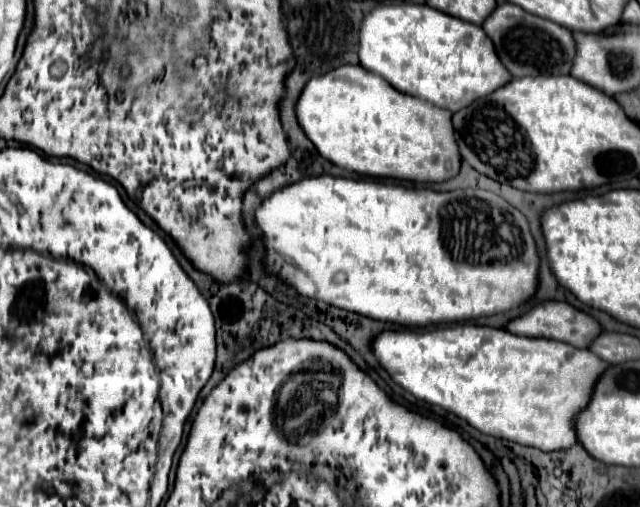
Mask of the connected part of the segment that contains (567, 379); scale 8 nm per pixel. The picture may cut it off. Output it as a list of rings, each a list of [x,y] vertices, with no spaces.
[[[447,325],[425,333],[383,331],[373,341],[373,351],[393,381],[403,385],[417,399],[441,405],[485,435],[541,451],[561,451],[579,443],[575,435],[575,419],[591,401],[595,379],[599,379],[603,367],[609,365],[589,349],[583,351],[569,343],[549,339],[523,339],[505,329],[479,325]]]

